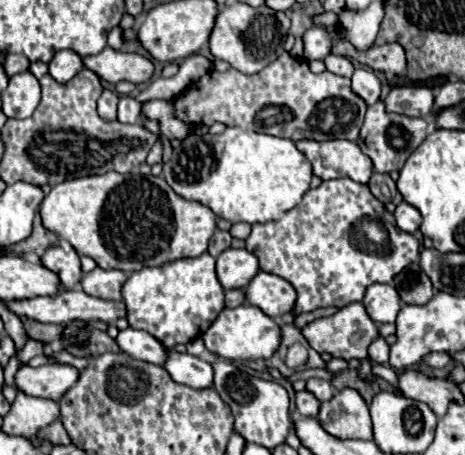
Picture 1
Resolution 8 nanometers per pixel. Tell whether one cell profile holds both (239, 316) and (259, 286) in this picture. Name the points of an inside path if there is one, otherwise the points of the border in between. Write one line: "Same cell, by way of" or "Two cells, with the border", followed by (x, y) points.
Two cells, with the border (247, 302), (250, 305), (260, 307), (260, 309), (262, 309), (262, 311), (264, 311), (266, 315), (269, 315), (270, 317), (273, 317), (278, 320)

